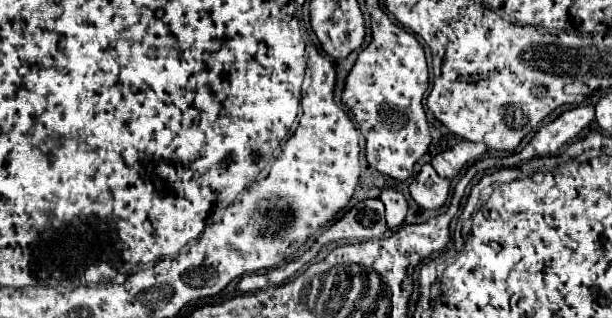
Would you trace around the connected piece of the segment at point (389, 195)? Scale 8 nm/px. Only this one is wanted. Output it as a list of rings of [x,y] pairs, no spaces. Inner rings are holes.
[[[383,189],[379,199],[385,203],[385,209],[387,209],[385,219],[387,219],[389,229],[399,227],[407,215],[407,199],[403,197],[403,193],[395,189]]]

